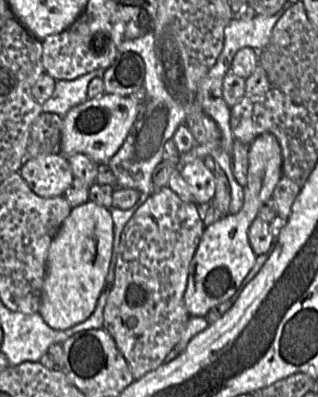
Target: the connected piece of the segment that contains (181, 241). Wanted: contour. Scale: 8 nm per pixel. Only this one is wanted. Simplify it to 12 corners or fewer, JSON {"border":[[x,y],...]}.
{"border":[[156,188],[124,226],[103,327],[135,380],[186,329],[204,228]]}

